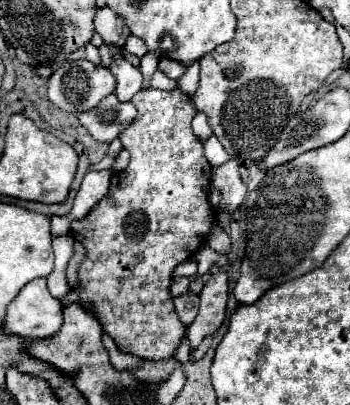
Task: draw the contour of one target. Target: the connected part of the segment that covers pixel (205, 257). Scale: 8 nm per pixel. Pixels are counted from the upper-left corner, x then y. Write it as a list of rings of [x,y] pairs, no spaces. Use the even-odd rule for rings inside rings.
[[[205,245],[199,253],[195,255],[198,264],[198,270],[195,277],[202,276],[205,273],[209,273],[212,265],[218,265],[219,267],[225,267],[229,265],[229,255],[219,254],[210,248],[209,245]]]

